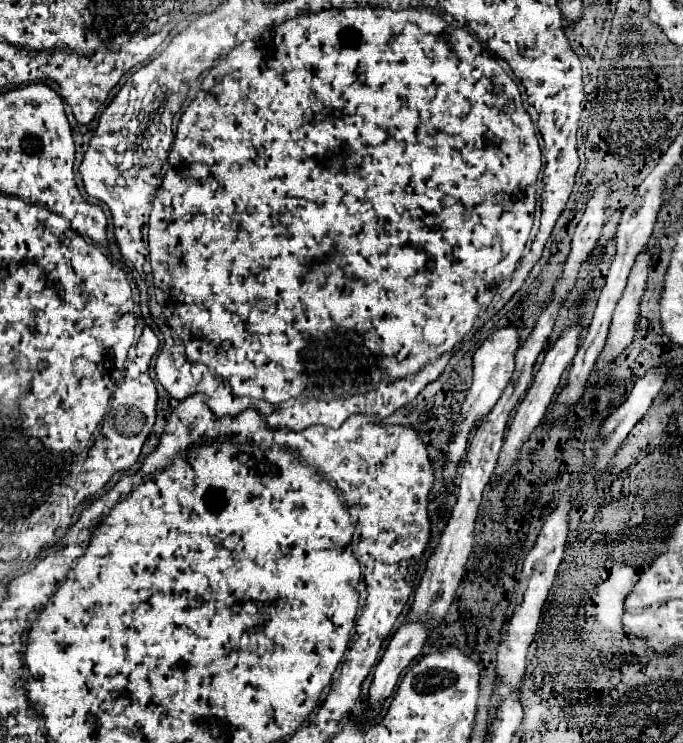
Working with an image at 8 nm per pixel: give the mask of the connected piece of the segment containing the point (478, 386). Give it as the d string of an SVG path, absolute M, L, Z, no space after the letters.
M506 326L506 328L496 330L492 336L488 336L486 342L476 350L476 354L474 354L474 382L472 382L472 388L468 392L468 398L464 400L464 404L460 408L460 416L456 418L454 434L452 434L452 440L450 440L448 450L446 450L448 462L446 462L446 468L444 468L444 480L448 484L456 476L458 464L460 464L462 456L466 454L466 440L468 440L470 428L476 424L476 420L482 420L484 416L488 416L488 412L498 402L500 392L508 386L508 380L512 380L512 368L516 364L514 354L516 354L518 346L520 346L518 326Z

